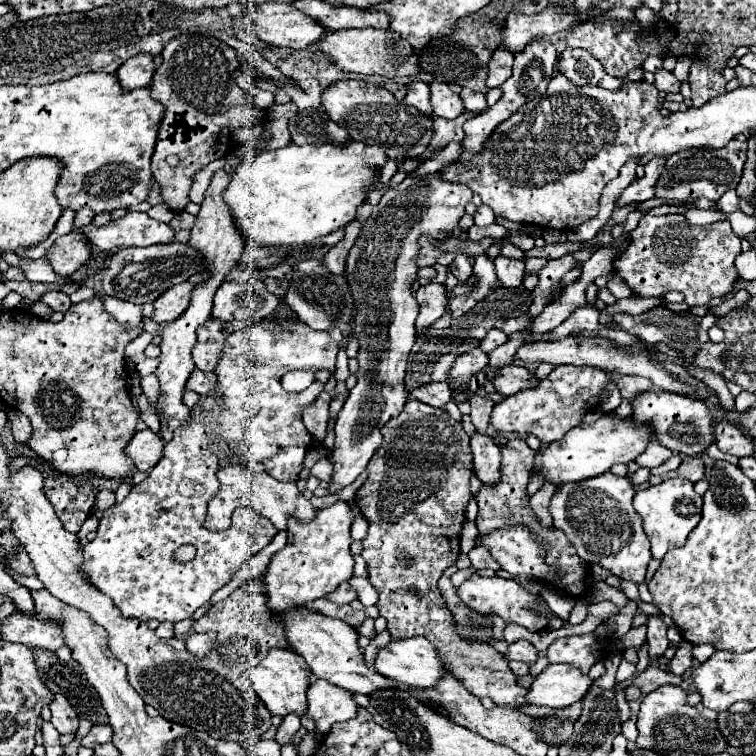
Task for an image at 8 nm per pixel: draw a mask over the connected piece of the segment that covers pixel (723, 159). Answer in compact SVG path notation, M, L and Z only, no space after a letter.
M733 139L731 143L727 143L721 149L693 147L693 149L671 155L665 163L665 169L659 177L659 183L655 185L655 197L675 199L675 201L689 201L689 199L707 197L711 201L719 201L719 197L725 191L737 187L737 183L741 179L743 163L747 159L745 151L747 151L747 143Z

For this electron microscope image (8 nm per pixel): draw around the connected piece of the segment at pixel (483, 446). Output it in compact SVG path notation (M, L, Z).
M473 433L471 437L471 451L473 451L473 463L475 473L483 483L495 483L499 479L499 467L501 467L501 449L499 445L481 433Z

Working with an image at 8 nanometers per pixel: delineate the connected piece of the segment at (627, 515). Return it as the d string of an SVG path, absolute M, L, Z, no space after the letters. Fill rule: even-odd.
M607 471L595 479L559 487L551 497L549 513L553 525L567 535L583 561L599 563L617 577L641 583L651 561L651 545L643 531L643 519L639 519L639 513L633 509L633 495L635 489L627 477L617 477Z

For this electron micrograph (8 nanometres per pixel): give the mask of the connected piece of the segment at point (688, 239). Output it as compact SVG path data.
M645 215L631 233L627 251L615 261L615 273L639 297L665 297L669 291L681 291L687 305L707 305L713 297L727 295L737 279L735 257L741 253L741 239L733 233L729 219L711 225L691 225L685 215Z

